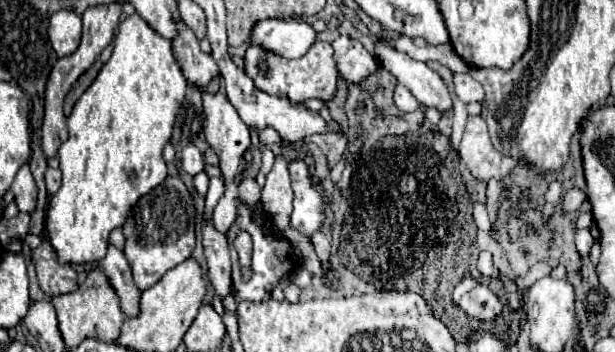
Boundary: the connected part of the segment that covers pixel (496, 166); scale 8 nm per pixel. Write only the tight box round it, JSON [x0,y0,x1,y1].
[457,116,529,184]

